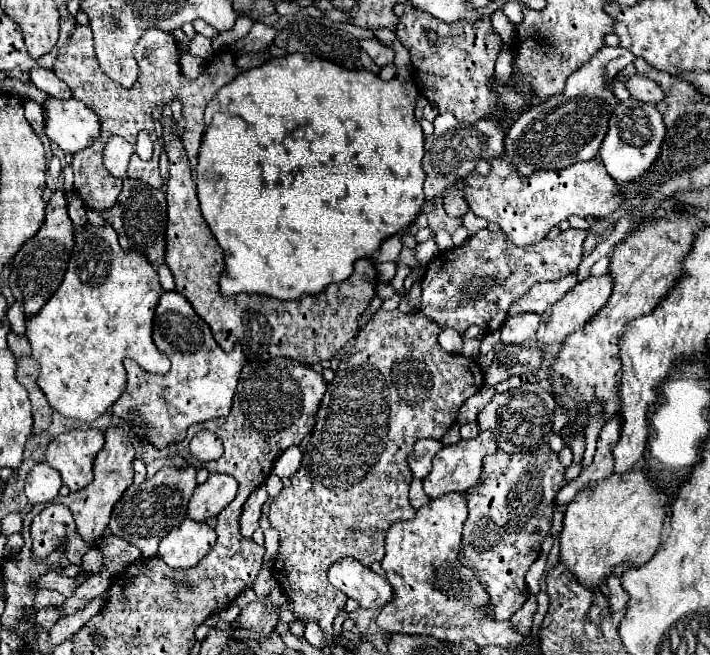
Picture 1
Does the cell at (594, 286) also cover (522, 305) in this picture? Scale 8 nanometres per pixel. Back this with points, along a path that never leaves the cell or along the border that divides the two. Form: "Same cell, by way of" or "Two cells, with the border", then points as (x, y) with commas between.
Two cells, with the border (541, 316), (556, 301), (559, 301), (566, 293), (574, 289), (579, 281)

